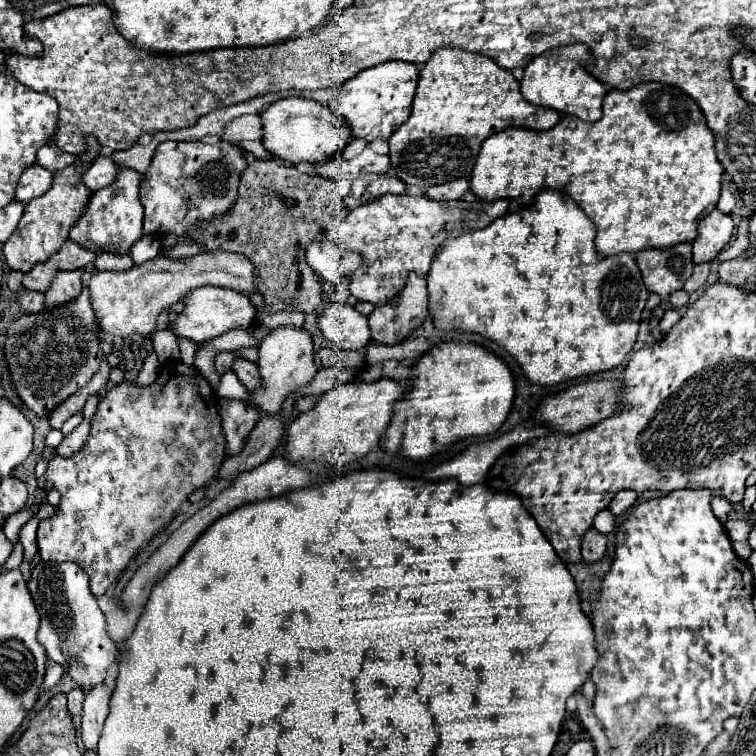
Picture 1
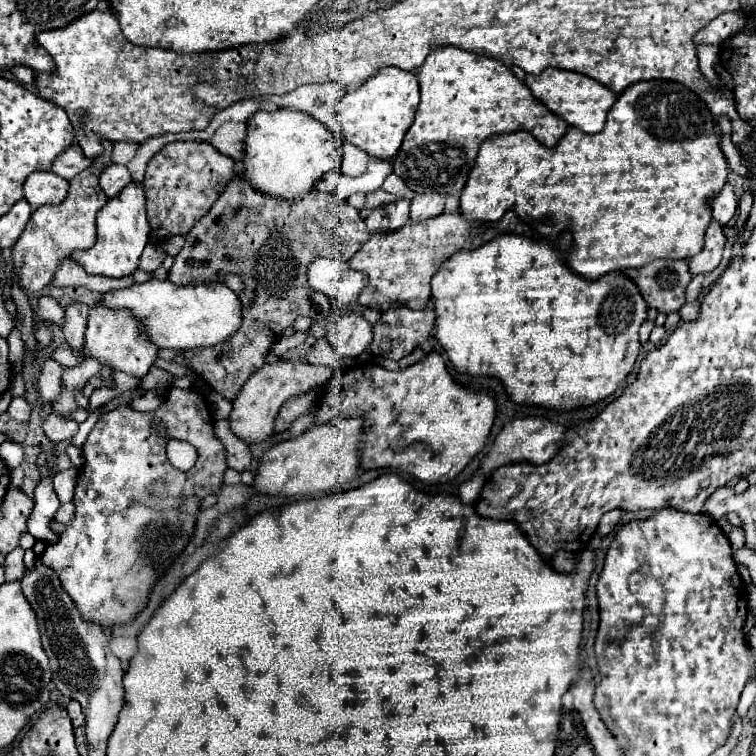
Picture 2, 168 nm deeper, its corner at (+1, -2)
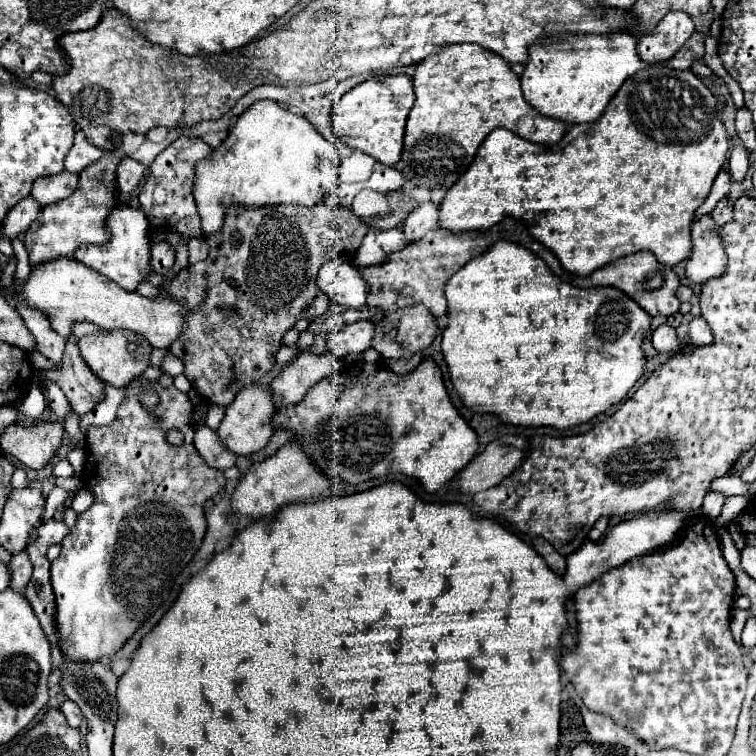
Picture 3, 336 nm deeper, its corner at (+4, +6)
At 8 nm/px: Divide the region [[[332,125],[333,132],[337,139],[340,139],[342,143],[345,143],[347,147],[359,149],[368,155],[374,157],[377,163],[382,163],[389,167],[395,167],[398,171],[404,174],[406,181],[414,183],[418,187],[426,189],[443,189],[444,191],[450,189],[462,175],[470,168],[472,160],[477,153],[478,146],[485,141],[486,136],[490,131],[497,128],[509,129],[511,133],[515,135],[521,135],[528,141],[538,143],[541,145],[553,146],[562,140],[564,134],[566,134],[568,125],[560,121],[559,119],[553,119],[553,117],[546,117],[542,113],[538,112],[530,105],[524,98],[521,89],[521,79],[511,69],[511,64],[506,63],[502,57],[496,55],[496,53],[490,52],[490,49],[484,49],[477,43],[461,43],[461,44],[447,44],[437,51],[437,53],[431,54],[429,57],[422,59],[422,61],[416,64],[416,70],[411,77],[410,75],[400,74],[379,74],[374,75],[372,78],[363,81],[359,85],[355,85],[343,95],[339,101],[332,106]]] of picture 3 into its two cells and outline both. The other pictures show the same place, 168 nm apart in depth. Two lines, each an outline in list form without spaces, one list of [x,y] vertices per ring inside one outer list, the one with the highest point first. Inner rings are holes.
[[[477,43],[447,44],[416,64],[412,77],[415,102],[408,114],[403,149],[395,169],[404,174],[406,181],[426,189],[450,189],[470,168],[478,146],[485,141],[490,131],[509,129],[528,141],[553,146],[562,140],[568,125],[559,119],[546,117],[524,98],[521,79],[502,57],[484,49]]]
[[[404,73],[379,74],[352,87],[331,109],[336,138],[353,150],[371,155],[377,163],[395,167],[402,154],[408,114],[415,102],[412,81]]]

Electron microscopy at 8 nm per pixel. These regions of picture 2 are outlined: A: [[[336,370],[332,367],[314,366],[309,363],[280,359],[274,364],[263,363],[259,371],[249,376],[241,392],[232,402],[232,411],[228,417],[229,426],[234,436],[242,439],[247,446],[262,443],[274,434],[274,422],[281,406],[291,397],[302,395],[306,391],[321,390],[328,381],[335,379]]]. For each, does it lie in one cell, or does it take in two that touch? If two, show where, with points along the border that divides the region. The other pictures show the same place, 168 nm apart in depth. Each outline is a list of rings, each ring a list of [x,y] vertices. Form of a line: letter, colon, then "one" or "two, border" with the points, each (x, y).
A: one

